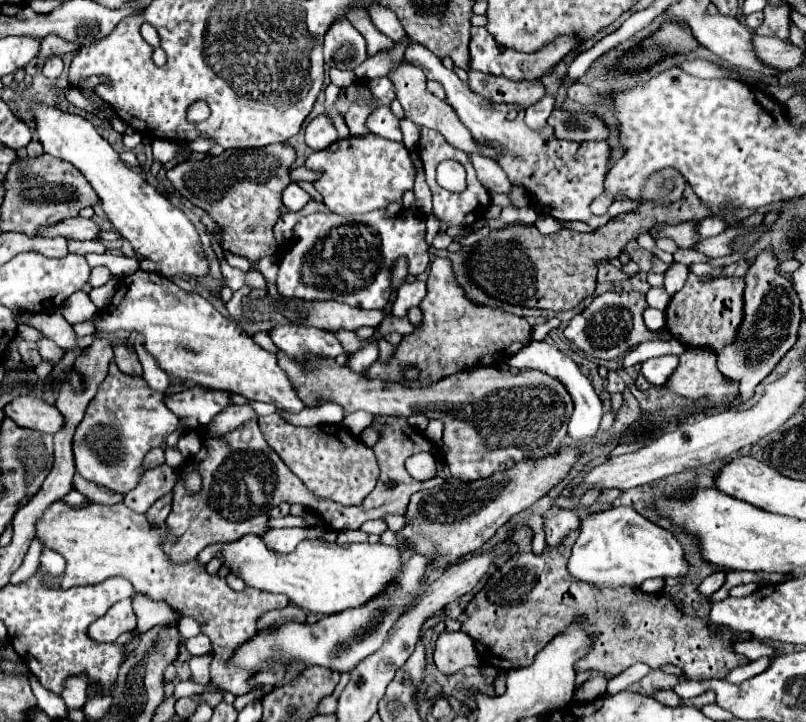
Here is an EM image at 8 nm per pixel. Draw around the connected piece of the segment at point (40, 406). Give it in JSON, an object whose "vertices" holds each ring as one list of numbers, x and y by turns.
{"vertices":[[30,394,18,396,10,404,6,404,4,414,18,426,42,430,46,434,56,434,64,424,64,418,56,406,50,406,42,398]]}

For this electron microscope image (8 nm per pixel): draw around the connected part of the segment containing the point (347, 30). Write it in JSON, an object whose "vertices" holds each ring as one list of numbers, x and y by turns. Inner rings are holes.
{"vertices":[[342,18,332,26,324,38,324,60,332,68,354,70,368,58,362,34]]}

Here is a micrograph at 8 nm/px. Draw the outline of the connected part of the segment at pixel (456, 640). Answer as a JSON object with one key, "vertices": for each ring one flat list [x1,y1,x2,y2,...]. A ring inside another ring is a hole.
{"vertices":[[444,630,436,640,434,664,442,674,454,674,464,666,480,666,480,656,466,632]]}

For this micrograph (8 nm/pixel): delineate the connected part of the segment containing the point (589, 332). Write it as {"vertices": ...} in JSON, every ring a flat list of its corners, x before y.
{"vertices":[[606,292,602,296,596,296,588,308,584,308,578,316,570,320,570,324,564,328,564,336,592,358,610,360,610,358,624,356,640,342,662,338,660,332,648,330,644,326,642,320,644,306,646,306,644,294,640,292]]}

